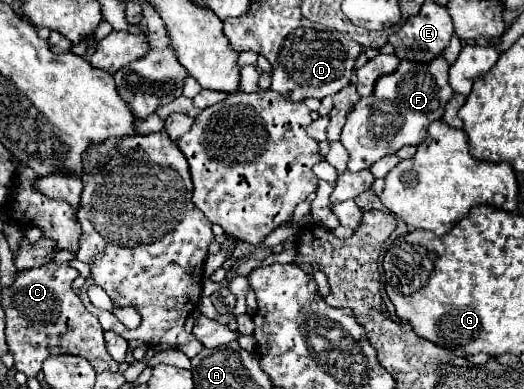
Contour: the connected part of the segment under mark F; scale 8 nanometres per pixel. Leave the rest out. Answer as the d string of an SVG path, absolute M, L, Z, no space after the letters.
M437 55L429 63L415 63L403 59L397 73L381 75L375 83L373 95L361 97L347 115L347 123L341 131L341 143L349 153L349 171L369 169L385 155L397 153L405 145L421 145L427 137L427 127L445 113L445 105L453 97L453 89L447 81L449 63L443 55Z

